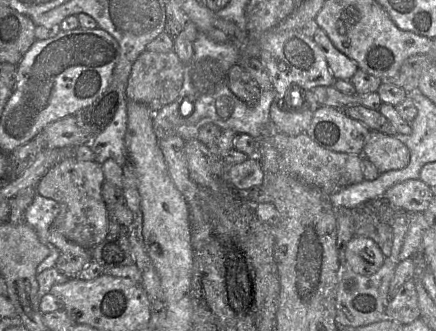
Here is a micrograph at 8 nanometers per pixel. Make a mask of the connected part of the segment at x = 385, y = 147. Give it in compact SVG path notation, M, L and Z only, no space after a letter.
M370 131L363 157L368 158L383 173L406 167L410 160L410 151L401 136Z

